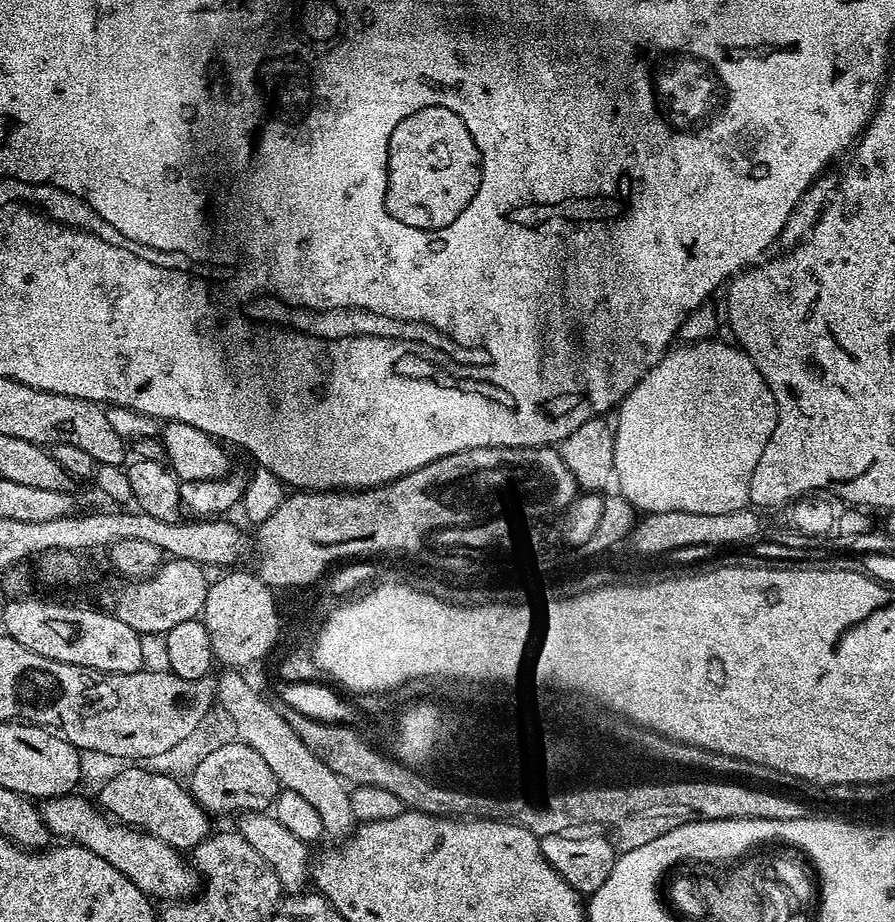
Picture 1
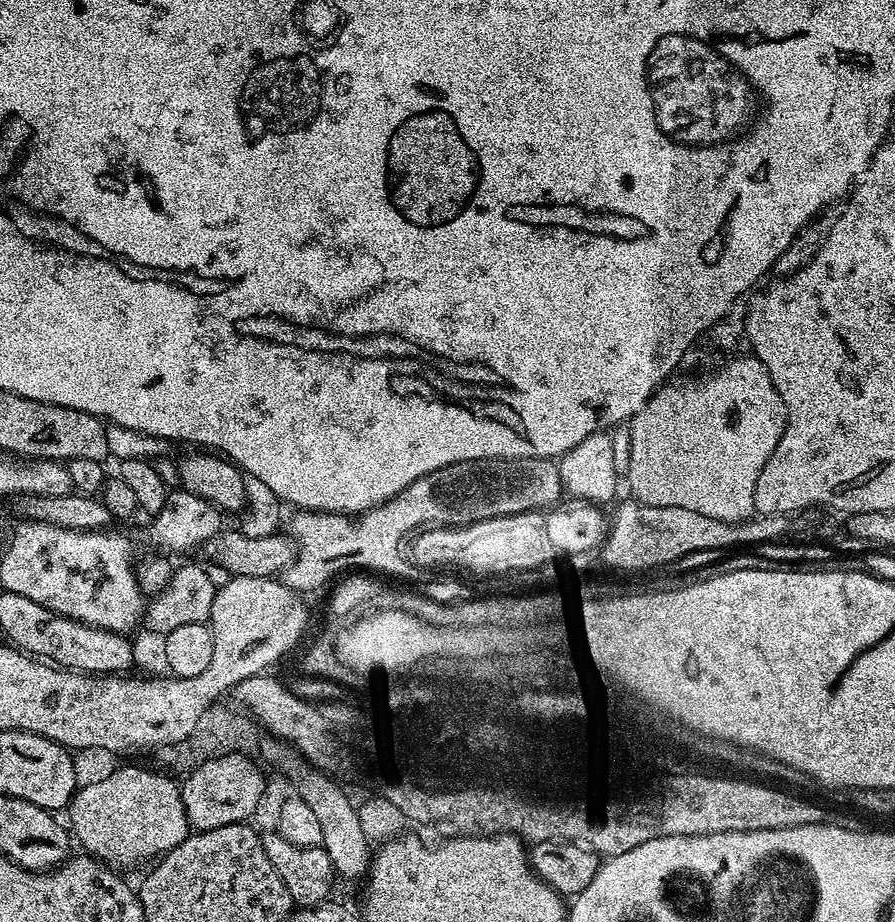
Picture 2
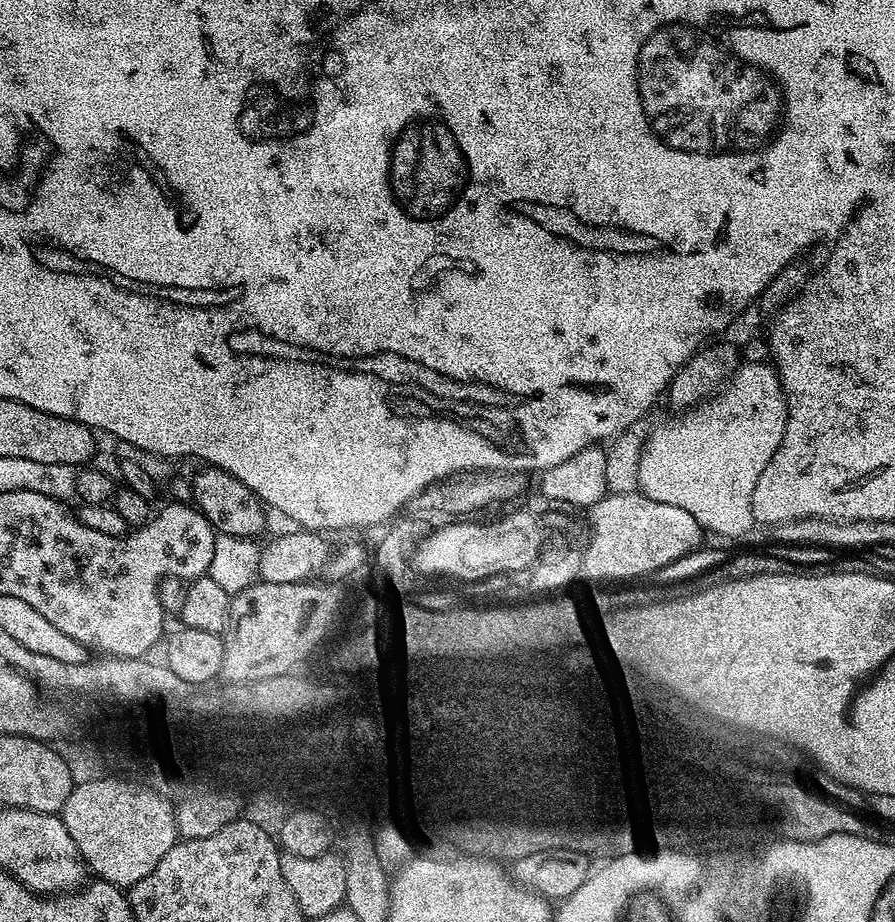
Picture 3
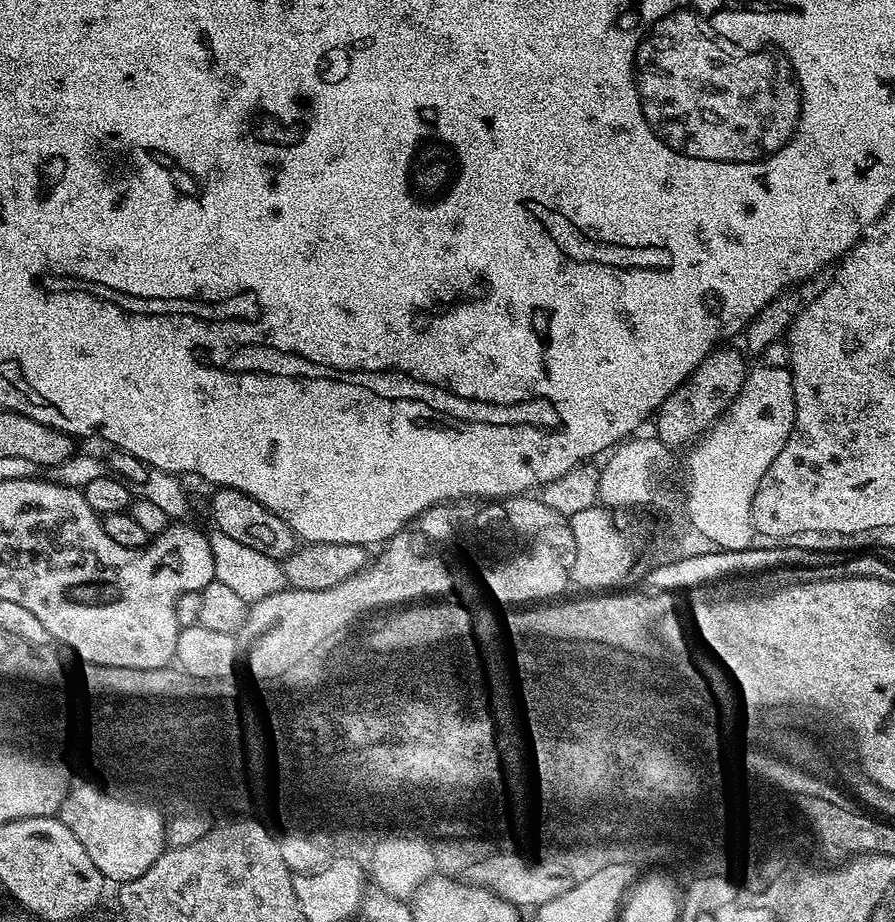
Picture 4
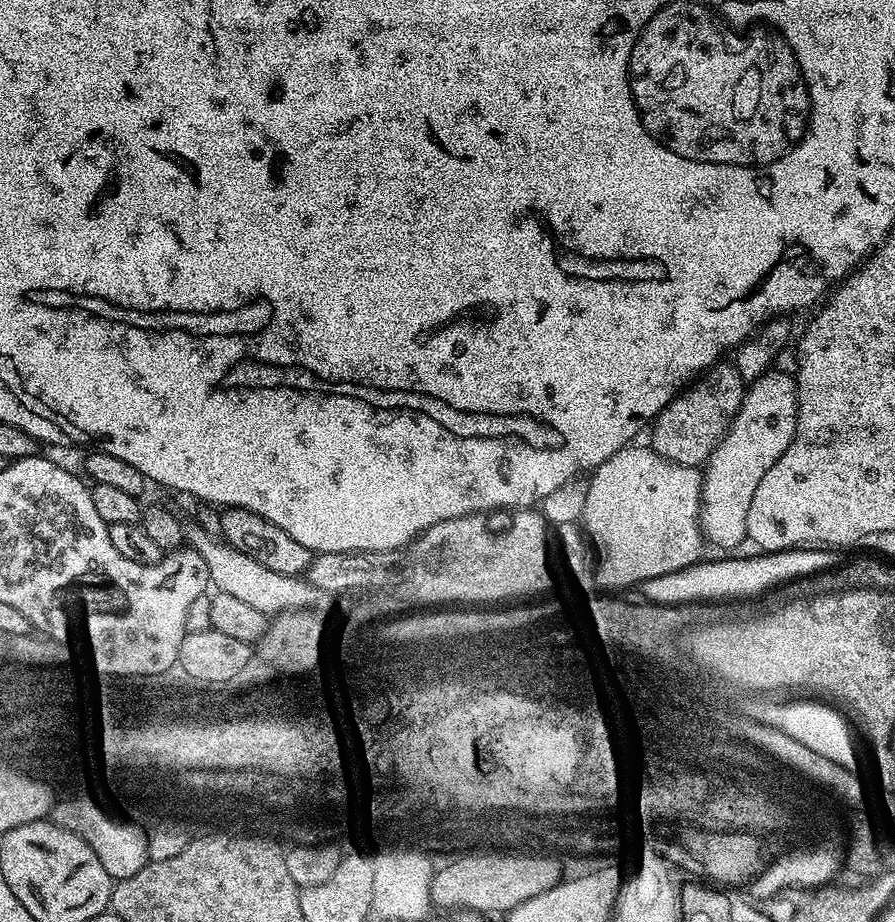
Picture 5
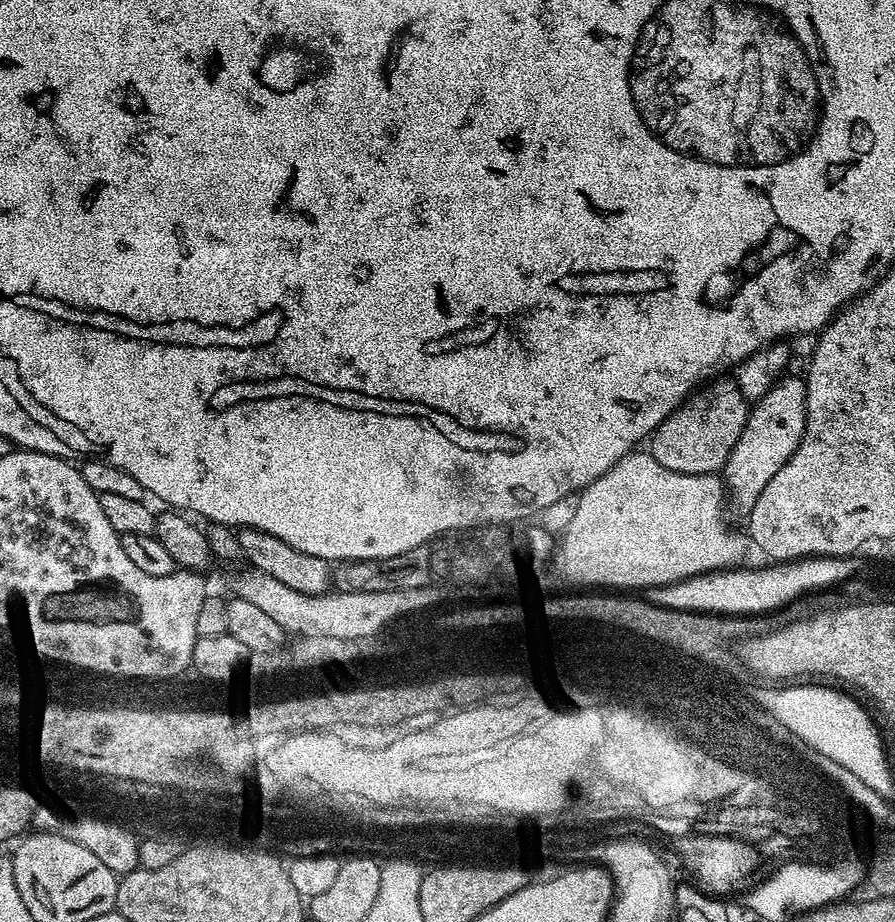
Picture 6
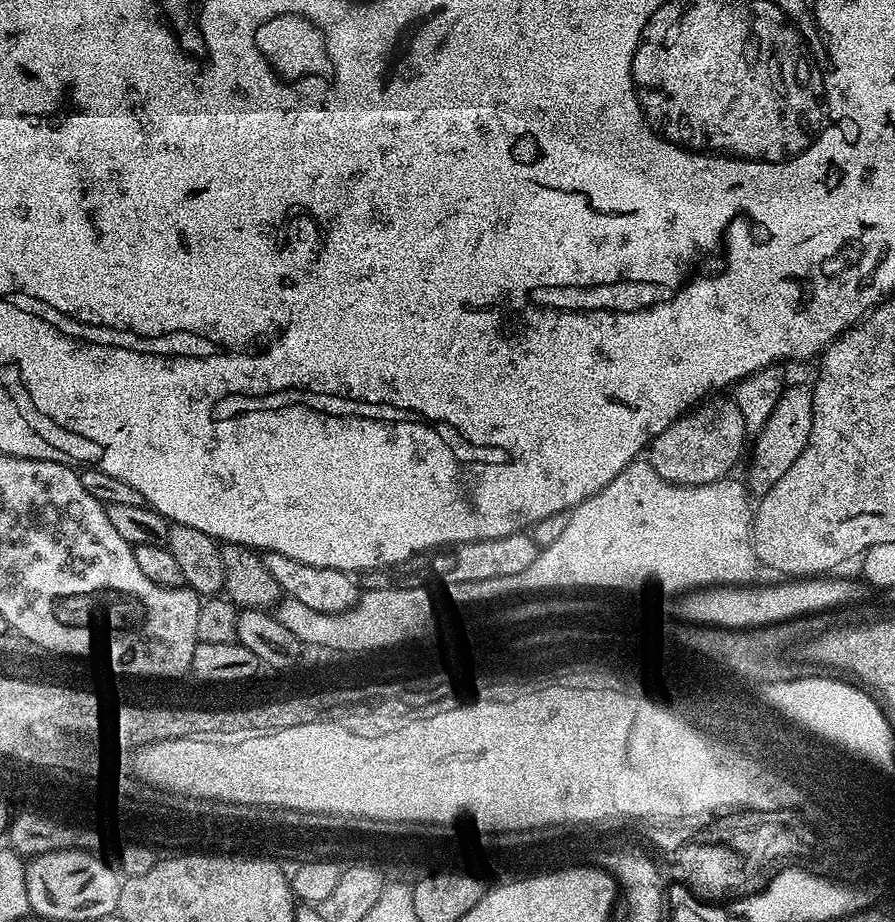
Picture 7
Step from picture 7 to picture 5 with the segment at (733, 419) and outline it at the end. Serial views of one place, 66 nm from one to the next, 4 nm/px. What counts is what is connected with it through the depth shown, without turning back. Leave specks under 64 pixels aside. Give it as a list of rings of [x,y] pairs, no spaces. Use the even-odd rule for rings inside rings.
[[[724,363],[713,364],[695,383],[673,398],[652,421],[650,446],[662,458],[691,468],[707,465],[712,451],[720,445],[738,414],[746,391],[746,381],[738,374],[735,363]]]

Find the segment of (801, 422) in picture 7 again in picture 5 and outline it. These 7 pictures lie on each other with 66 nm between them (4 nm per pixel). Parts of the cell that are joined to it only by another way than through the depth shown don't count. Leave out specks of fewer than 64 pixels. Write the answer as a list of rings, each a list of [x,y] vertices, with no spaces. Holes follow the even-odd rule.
[[[769,370],[760,375],[757,380],[747,385],[744,401],[738,414],[732,420],[732,425],[724,435],[720,445],[712,451],[706,467],[703,469],[704,494],[700,509],[700,527],[707,539],[712,540],[720,548],[736,548],[748,540],[746,530],[746,510],[750,510],[750,498],[754,498],[754,490],[758,490],[758,482],[766,475],[766,470],[786,454],[786,446],[796,436],[796,378],[791,371],[776,372]]]

